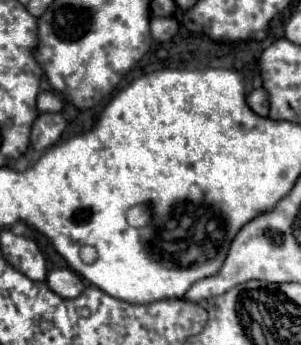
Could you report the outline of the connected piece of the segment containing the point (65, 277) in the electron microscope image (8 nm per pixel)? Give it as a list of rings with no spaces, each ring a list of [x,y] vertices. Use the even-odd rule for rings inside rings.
[[[70,268],[50,270],[46,276],[46,282],[48,282],[48,288],[52,292],[60,294],[62,298],[76,298],[84,290],[82,278]]]

